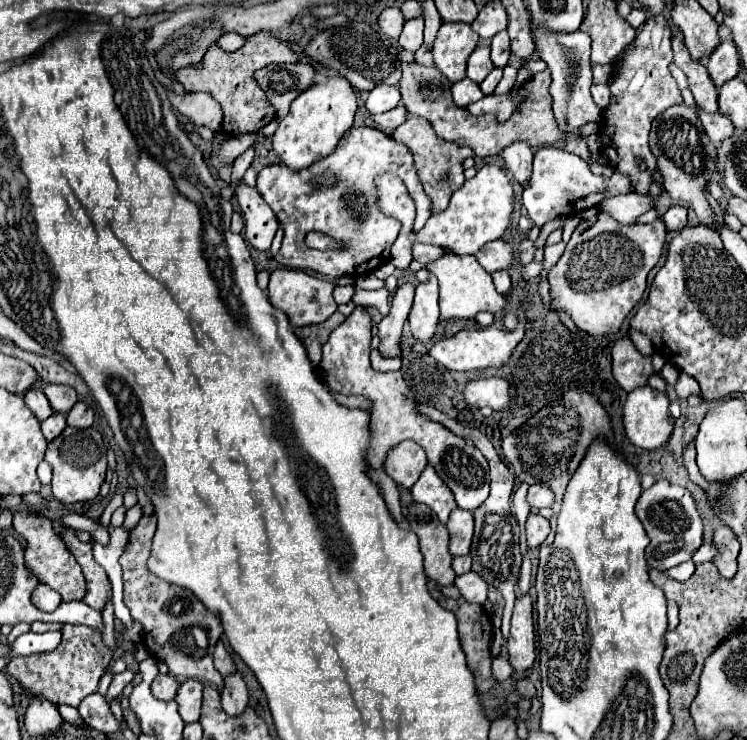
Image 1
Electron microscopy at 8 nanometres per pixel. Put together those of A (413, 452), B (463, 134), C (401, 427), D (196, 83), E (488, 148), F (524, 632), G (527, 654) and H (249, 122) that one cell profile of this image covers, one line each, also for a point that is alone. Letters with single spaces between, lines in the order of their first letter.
A
B E
C
D H
F G

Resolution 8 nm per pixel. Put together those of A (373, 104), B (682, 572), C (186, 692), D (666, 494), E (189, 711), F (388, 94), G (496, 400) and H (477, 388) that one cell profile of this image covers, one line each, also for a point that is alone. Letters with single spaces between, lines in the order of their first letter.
A F
B
C E
D
G H

